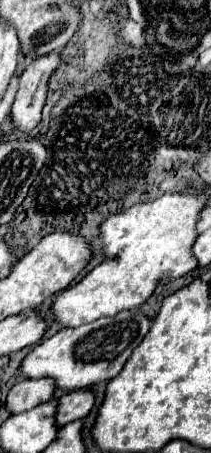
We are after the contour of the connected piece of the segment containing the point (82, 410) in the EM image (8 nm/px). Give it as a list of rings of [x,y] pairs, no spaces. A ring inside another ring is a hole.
[[[80,389],[80,391],[72,391],[66,393],[58,399],[58,407],[56,407],[56,425],[64,427],[70,421],[78,421],[82,417],[86,417],[90,413],[94,405],[94,393],[90,389]]]

